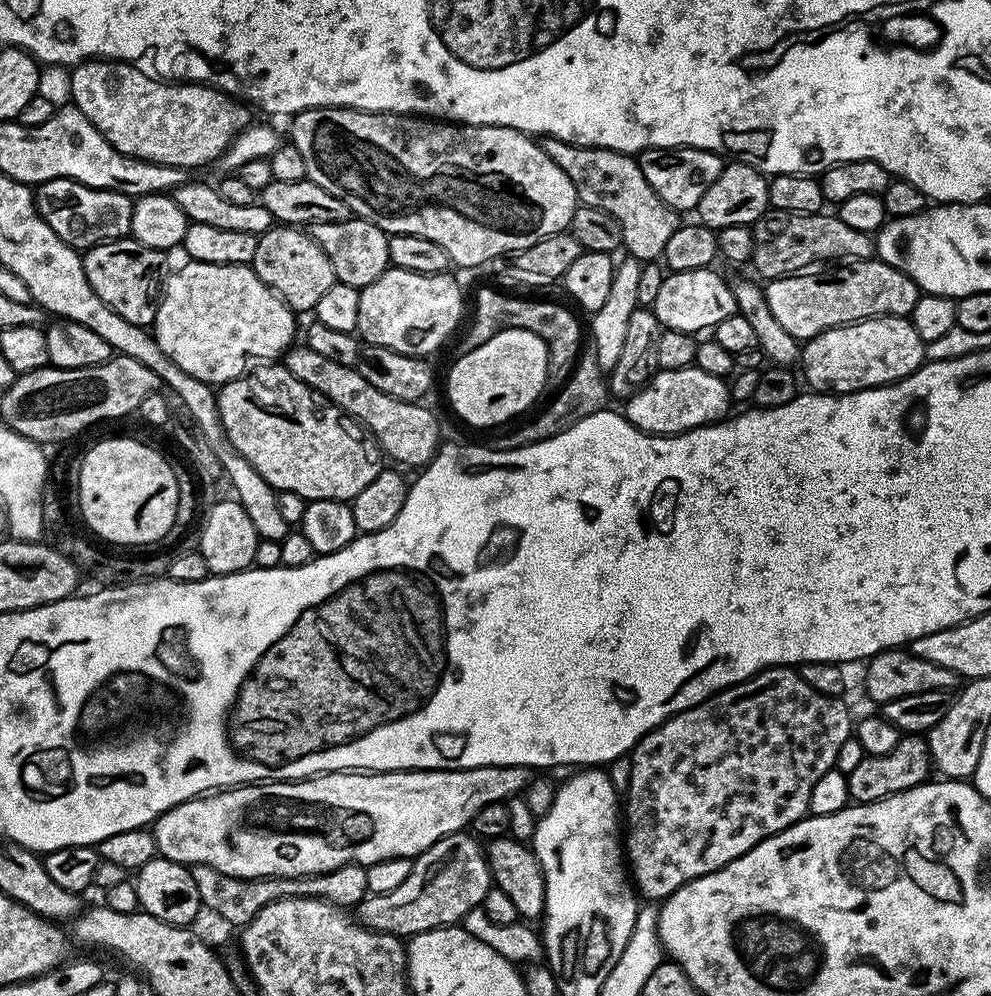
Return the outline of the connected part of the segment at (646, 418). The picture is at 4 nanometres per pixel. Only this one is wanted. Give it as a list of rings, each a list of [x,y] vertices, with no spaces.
[[[695,366],[678,370],[661,368],[626,400],[626,415],[629,422],[643,432],[651,432],[654,436],[675,436],[678,432],[689,432],[691,428],[725,419],[732,403],[727,379],[706,374],[706,370]]]

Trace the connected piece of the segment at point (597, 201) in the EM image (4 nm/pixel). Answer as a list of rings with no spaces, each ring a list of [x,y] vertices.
[[[553,136],[543,137],[542,147],[558,170],[570,178],[580,204],[606,210],[610,218],[620,223],[620,238],[623,247],[628,247],[629,257],[641,262],[656,262],[663,257],[666,242],[670,242],[670,234],[678,227],[678,213],[650,190],[646,174],[642,174],[639,163],[629,153],[609,148],[583,148]]]

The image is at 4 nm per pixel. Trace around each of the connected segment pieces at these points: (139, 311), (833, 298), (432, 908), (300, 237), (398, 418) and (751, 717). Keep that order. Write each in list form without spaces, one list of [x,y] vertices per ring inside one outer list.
[[[125,238],[95,244],[83,253],[82,259],[86,278],[94,294],[98,294],[98,298],[102,298],[102,302],[106,302],[110,310],[126,318],[126,322],[148,328],[155,325],[156,305],[166,279],[164,256],[165,253],[161,249],[142,246],[136,240]]]
[[[873,258],[870,260],[853,260],[843,266],[836,266],[833,272],[825,276],[808,276],[812,274],[793,274],[779,276],[777,280],[768,280],[763,285],[766,306],[770,306],[770,314],[782,325],[782,330],[801,342],[814,338],[831,328],[843,324],[857,324],[859,320],[868,320],[871,316],[903,316],[911,317],[914,302],[918,302],[921,290],[909,276],[902,274],[885,260]]]
[[[471,831],[455,832],[449,836],[443,836],[441,840],[434,842],[434,846],[430,846],[425,852],[415,857],[405,871],[402,882],[398,882],[394,890],[374,892],[365,896],[359,904],[355,905],[354,916],[359,920],[360,927],[369,928],[372,932],[385,932],[391,936],[411,938],[426,930],[459,925],[470,910],[483,905],[486,894],[493,886],[485,845]]]
[[[273,226],[267,228],[256,238],[254,258],[250,267],[258,278],[271,290],[282,297],[288,307],[297,314],[311,313],[321,300],[322,294],[337,283],[334,266],[330,266],[330,258],[314,242],[314,238],[300,226]]]
[[[304,342],[289,348],[282,357],[282,363],[294,378],[298,378],[298,382],[322,394],[331,404],[337,404],[353,420],[359,420],[380,445],[380,451],[387,459],[389,456],[390,459],[397,460],[392,461],[397,465],[409,464],[415,470],[420,470],[436,457],[442,443],[440,424],[430,409],[423,408],[423,403],[399,400],[390,394],[382,394],[382,390],[362,378],[359,367],[341,366],[340,363],[317,354],[315,350],[310,350]]]
[[[795,667],[764,668],[760,672],[755,672],[748,680],[715,692],[711,698],[702,701],[698,706],[687,708],[671,716],[669,720],[663,720],[659,728],[646,733],[630,753],[632,765],[630,782],[626,789],[628,795],[628,800],[626,796],[626,835],[622,840],[623,847],[626,849],[626,864],[630,869],[630,879],[635,891],[643,899],[644,896],[648,899],[645,901],[663,902],[674,894],[674,890],[686,886],[694,878],[702,878],[706,874],[726,867],[730,862],[742,858],[742,854],[746,854],[754,846],[758,846],[758,842],[777,836],[791,824],[796,824],[809,815],[810,794],[814,790],[814,785],[818,783],[818,778],[822,778],[822,774],[836,767],[836,759],[842,744],[854,732],[854,716],[848,713],[844,702],[843,699],[835,696],[818,694],[814,686],[806,686],[806,682]]]

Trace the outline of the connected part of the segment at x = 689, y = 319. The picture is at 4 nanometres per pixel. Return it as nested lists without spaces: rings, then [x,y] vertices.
[[[711,267],[698,270],[682,270],[668,272],[662,282],[662,290],[658,290],[658,298],[652,303],[651,310],[656,313],[658,322],[674,332],[691,332],[704,334],[707,330],[715,330],[722,318],[737,315],[732,284],[724,281]]]

